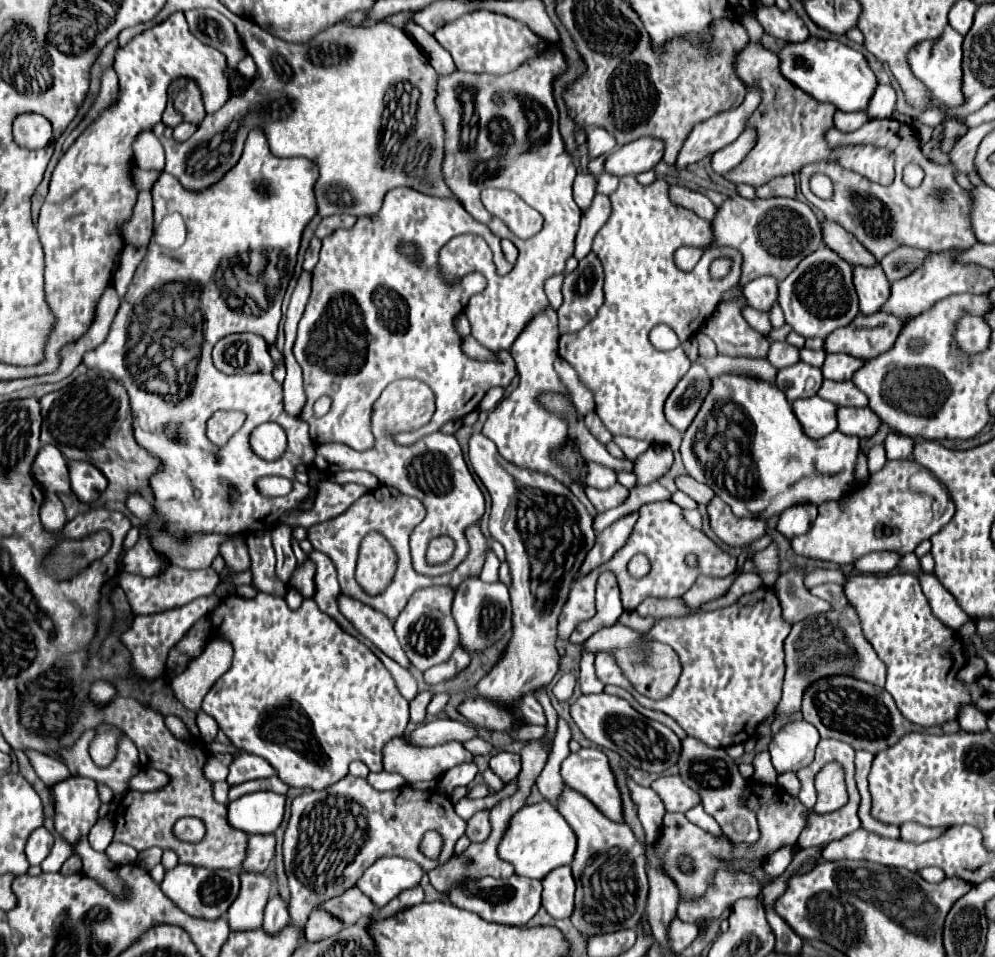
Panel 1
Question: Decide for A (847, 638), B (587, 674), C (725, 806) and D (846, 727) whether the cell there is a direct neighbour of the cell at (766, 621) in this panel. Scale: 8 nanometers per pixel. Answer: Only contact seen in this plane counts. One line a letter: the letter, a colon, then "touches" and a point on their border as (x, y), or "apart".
A: touches (784, 670)
B: touches (595, 672)
C: touches (705, 743)
D: apart

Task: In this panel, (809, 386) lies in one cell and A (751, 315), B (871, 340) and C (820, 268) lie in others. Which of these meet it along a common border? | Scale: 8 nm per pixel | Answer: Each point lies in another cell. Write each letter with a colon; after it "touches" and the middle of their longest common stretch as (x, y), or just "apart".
A: apart
B: apart
C: apart

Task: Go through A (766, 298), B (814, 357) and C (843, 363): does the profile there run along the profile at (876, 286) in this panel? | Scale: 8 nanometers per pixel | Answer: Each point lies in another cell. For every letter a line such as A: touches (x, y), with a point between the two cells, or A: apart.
A: apart
B: apart
C: apart

